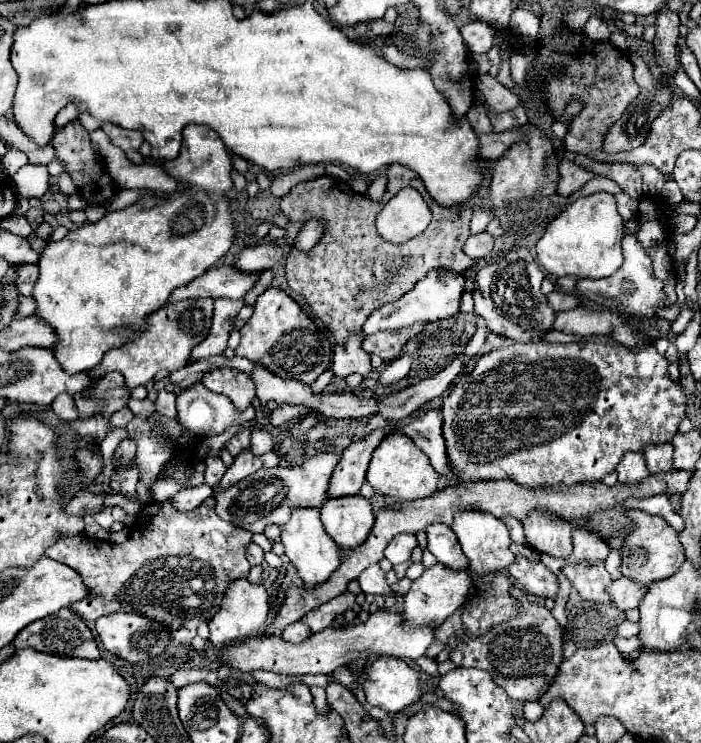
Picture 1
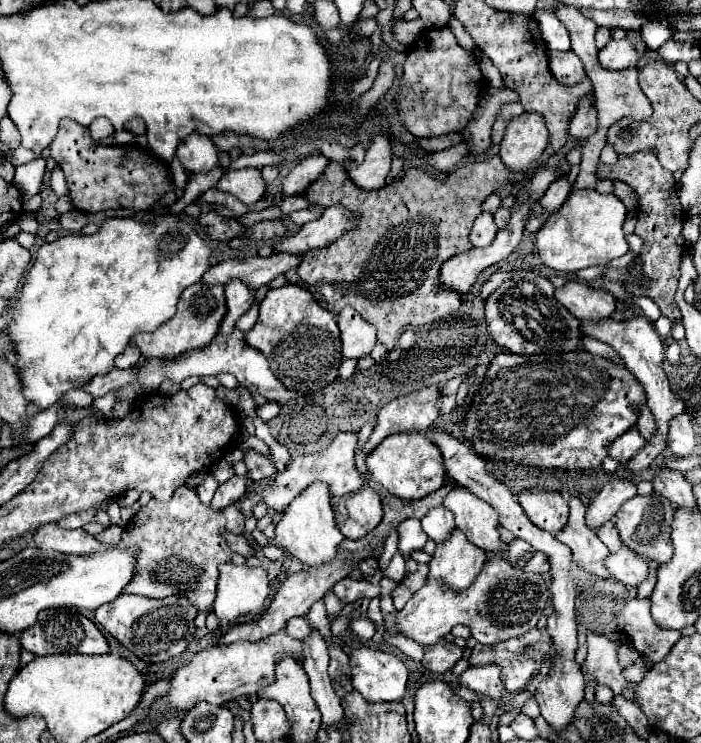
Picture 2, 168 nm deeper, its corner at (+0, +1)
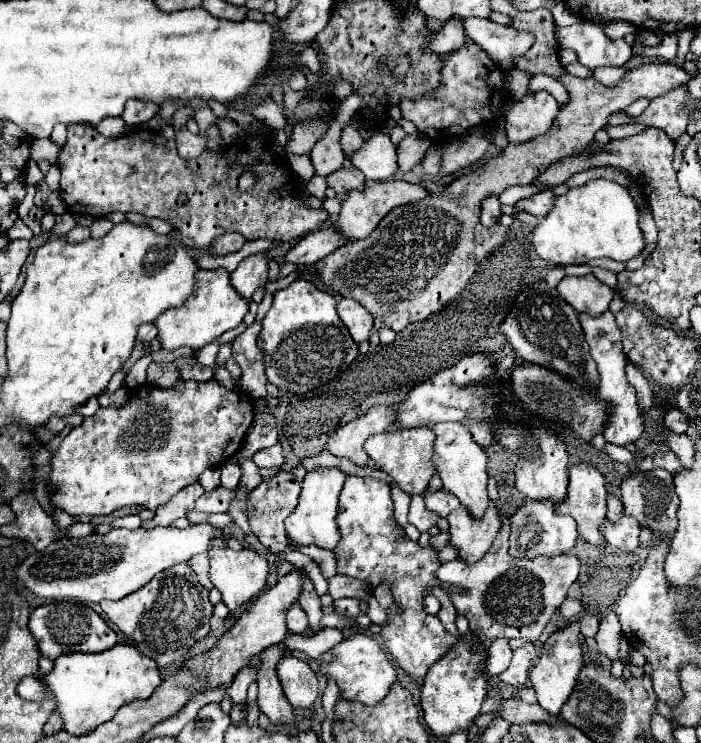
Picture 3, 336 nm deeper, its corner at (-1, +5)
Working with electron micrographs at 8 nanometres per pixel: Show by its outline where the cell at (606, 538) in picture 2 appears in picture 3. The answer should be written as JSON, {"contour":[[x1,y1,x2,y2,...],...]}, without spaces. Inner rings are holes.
{"contour":[[609,495,607,497,607,519,609,521,617,521,623,515,623,503,617,495]]}

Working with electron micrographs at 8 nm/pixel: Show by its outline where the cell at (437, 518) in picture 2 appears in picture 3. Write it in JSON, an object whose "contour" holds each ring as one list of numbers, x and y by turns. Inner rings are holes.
{"contour":[[445,489,425,491,423,497,425,497,427,509,431,509,433,513,437,513,437,515,441,515,441,517,447,517,451,511,455,511,455,509,461,505,459,499,457,499,453,493,447,493]]}

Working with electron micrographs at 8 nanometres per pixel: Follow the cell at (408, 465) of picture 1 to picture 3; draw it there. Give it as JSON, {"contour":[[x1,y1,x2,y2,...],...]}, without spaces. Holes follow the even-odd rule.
{"contour":[[415,427,415,429,395,429,395,431,387,431,387,433,379,433,379,435,371,435,365,441,365,451,371,457,371,461,387,471,397,485,409,493,409,495,417,495,423,493,429,485,429,479,435,473,435,465,431,461,433,455,433,441,435,441,435,433,429,427]]}

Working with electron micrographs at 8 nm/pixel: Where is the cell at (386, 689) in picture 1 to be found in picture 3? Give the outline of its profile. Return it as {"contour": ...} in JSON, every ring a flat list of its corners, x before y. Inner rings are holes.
{"contour":[[361,633,343,639,339,645,335,645,329,651,329,663,327,663,327,655,321,655,319,673,325,679,333,679,339,685,341,699,359,701,363,705,379,703,389,693,389,687,397,681,397,669,391,663,389,655,377,645,375,639]]}

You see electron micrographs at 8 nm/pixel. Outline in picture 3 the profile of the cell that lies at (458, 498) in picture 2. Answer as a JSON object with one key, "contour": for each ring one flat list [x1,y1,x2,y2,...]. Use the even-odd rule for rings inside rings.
{"contour":[[439,423,433,425,435,445,433,445,433,463,443,479,443,489,459,497,461,505,469,509,473,517,481,517,487,509,487,455,481,445,477,445,469,429,461,423]]}

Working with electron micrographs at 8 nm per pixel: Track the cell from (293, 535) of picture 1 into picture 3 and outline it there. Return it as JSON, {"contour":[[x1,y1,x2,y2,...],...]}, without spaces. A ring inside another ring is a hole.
{"contour":[[317,467,313,471,309,471,303,479,303,489,299,495,299,505,295,509,295,513,291,513,285,519,285,527,287,533,293,541,301,543,301,545,319,545,325,549,335,549,337,541,339,541,339,529,335,523,337,517,337,497,343,489,347,475,337,469,337,467]]}

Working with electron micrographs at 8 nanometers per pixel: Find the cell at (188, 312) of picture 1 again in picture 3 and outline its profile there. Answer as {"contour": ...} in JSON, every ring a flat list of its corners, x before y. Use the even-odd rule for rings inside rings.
{"contour":[[225,269,199,271,199,281,195,281,195,293,187,297,181,307,167,309,167,313,159,315,155,325,159,327,159,339,163,349,173,351,181,345,189,345,193,349,201,349,203,345,215,341,225,331,235,329,249,311,249,299,239,297,235,287,229,281,229,273]]}

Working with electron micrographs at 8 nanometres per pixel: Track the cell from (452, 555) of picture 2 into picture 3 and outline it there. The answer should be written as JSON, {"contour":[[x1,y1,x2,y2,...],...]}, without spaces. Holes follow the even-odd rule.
{"contour":[[491,501,487,513,479,517,479,521,475,521,475,517,471,517,471,513,467,513,463,505,455,509,455,513,451,513,451,517,447,519,449,519,451,545,459,547,459,557,463,557,467,563,479,561,489,551,501,527,495,501]]}

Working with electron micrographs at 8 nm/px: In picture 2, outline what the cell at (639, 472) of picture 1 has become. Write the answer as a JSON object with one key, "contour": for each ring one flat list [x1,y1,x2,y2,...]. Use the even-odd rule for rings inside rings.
{"contour":[[634,427,634,429,626,431,622,437,618,437,618,439,612,443,612,447,610,447,610,457,616,459,618,463,626,465,634,455,640,453,640,449,642,449,644,445,646,445,646,441,640,437,638,429]]}

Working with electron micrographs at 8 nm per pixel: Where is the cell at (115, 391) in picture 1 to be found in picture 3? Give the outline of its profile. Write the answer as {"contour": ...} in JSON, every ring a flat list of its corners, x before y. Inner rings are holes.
{"contour":[[147,323,147,325,141,325,139,327,139,335,137,335,137,341,143,341,143,343,149,343,149,341,153,341,155,337,157,337,157,329,155,329,155,325,153,323]]}

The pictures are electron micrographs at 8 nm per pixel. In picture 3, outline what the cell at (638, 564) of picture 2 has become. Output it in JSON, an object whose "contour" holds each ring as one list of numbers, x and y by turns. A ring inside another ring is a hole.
{"contour":[[621,515,619,521,603,521,601,525,601,533,605,537,605,541,613,547,617,547,619,551,627,551,633,553,639,547,639,521,635,521,633,517]]}

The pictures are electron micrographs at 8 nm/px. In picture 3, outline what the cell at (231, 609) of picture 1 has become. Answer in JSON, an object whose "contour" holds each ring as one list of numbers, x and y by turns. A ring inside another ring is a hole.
{"contour":[[213,547,209,549,209,557,211,557,211,583,221,591,223,603,231,611,249,603,253,597,257,597,265,589,269,565,267,565,267,559,263,555,257,555,253,549,243,547,235,551,229,547]]}

